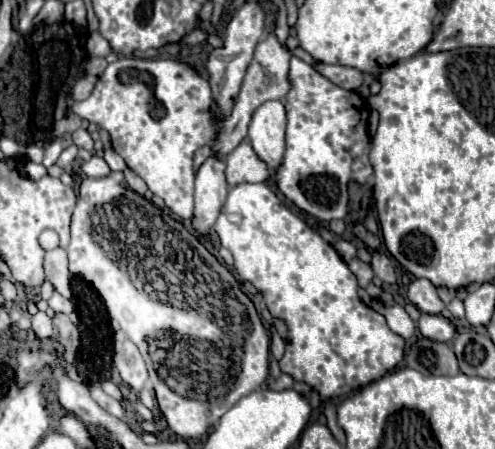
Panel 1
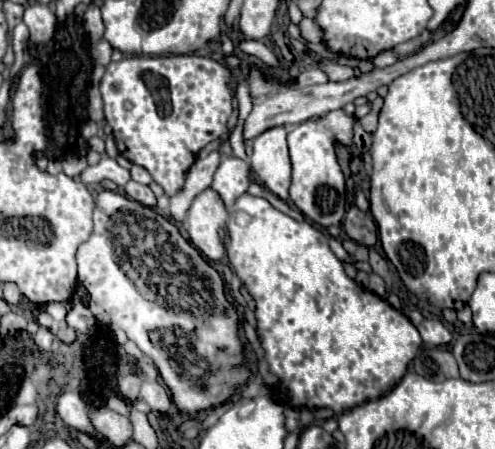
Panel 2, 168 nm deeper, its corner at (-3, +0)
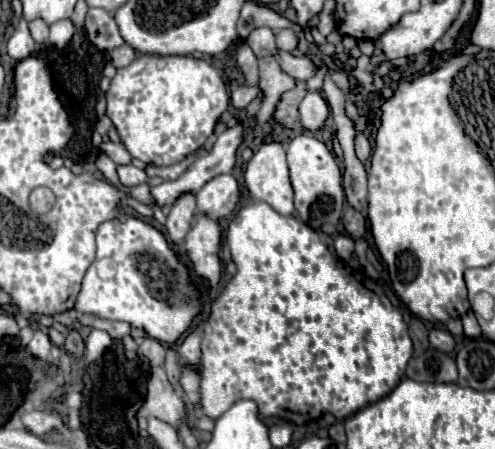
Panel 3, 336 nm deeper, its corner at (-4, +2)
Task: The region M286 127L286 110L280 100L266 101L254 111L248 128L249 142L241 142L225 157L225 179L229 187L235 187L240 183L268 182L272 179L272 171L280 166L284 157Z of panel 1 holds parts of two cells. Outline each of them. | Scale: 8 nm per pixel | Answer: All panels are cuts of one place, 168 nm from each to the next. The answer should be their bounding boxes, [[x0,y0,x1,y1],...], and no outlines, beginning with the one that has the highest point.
[[247,100,286,170],[225,142,272,187]]

